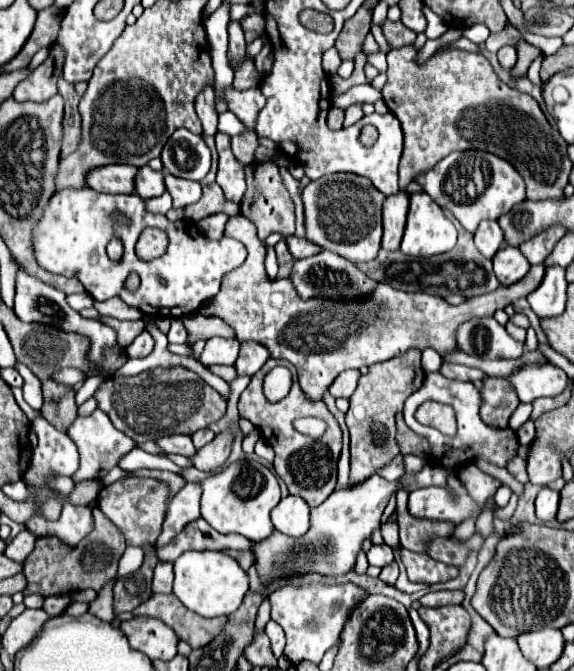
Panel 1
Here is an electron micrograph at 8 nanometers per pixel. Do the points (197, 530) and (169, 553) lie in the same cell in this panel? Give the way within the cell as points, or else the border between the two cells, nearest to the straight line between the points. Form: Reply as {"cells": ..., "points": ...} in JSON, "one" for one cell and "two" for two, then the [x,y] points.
{"cells":"one","points":[[185,541]]}

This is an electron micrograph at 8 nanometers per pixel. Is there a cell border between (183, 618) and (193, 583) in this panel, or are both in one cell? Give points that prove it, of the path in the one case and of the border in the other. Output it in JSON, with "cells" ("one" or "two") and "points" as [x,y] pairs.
{"cells":"two","points":[[173,594],[178,597],[181,604],[185,605],[185,608],[202,617],[216,618],[229,616]]}

